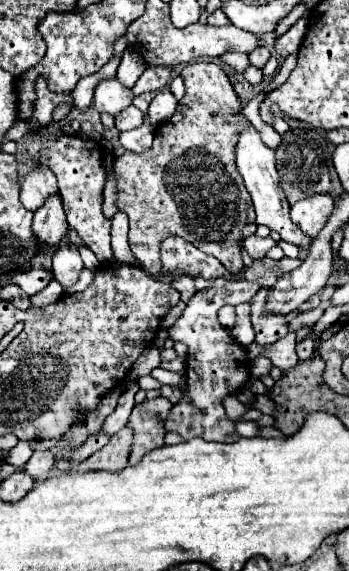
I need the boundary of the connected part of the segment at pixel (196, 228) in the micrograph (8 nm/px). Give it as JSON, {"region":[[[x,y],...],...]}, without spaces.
{"region":[[[198,61],[198,63],[186,65],[180,75],[182,75],[184,85],[186,85],[186,95],[184,95],[182,101],[178,103],[178,109],[176,109],[176,113],[172,115],[172,119],[156,129],[154,145],[152,145],[148,151],[144,151],[144,153],[130,153],[130,151],[126,151],[124,155],[120,155],[120,157],[114,159],[114,169],[116,169],[116,173],[118,173],[118,201],[116,201],[116,205],[118,205],[118,209],[124,211],[124,213],[128,215],[128,219],[130,219],[130,249],[132,249],[134,257],[136,257],[144,267],[150,267],[152,273],[156,273],[156,271],[160,269],[160,243],[162,243],[162,239],[168,237],[168,235],[176,235],[176,237],[182,237],[182,239],[190,241],[190,243],[196,245],[200,251],[204,251],[204,253],[208,253],[208,255],[214,255],[232,275],[236,275],[236,273],[244,267],[244,265],[242,265],[242,241],[244,241],[242,229],[246,227],[248,221],[254,221],[254,209],[252,209],[250,195],[248,195],[246,189],[242,189],[242,177],[240,177],[238,171],[234,169],[234,147],[236,147],[236,143],[238,143],[238,131],[242,129],[242,125],[246,123],[246,119],[244,119],[244,115],[238,115],[238,111],[242,109],[242,105],[240,105],[240,101],[238,101],[238,97],[236,97],[236,93],[234,93],[234,89],[232,89],[232,83],[230,83],[228,75],[222,71],[220,65],[216,65],[216,63],[206,63],[206,61]]]}

